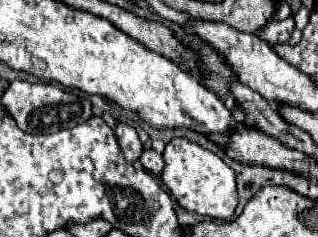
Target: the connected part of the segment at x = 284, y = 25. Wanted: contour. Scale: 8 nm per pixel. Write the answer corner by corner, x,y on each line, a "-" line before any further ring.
285,18
285,20
271,20
259,38
263,38
265,42
269,42
271,46
273,44
281,44
281,42
287,42
291,38
291,32
295,28
295,22
293,18

